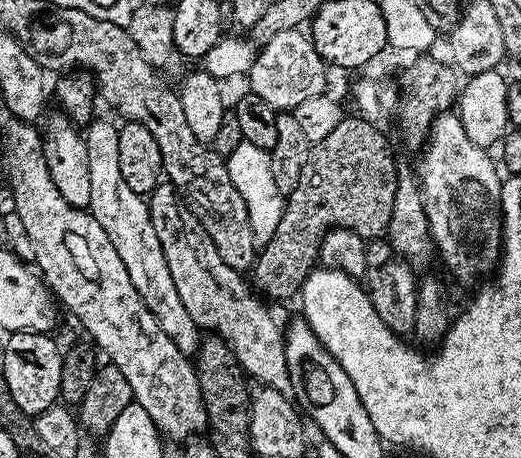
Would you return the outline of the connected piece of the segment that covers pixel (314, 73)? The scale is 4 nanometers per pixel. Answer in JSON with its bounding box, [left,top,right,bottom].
[247,28,327,111]

